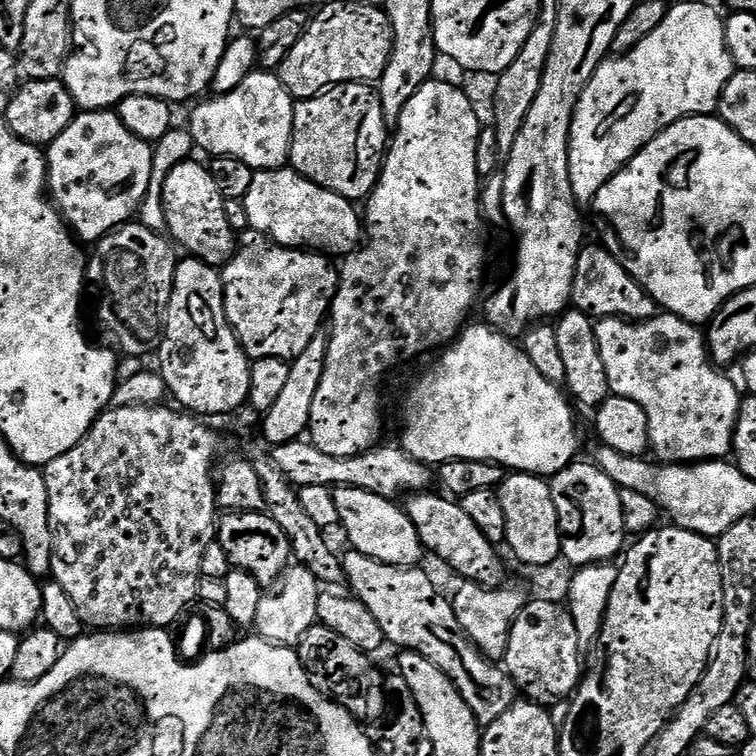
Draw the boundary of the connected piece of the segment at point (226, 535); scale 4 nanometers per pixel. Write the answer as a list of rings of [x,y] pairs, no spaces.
[[[267,511],[224,512],[218,520],[218,543],[226,550],[229,565],[250,573],[265,590],[271,589],[283,577],[294,560],[290,542],[286,534],[282,534],[282,526],[278,526]]]

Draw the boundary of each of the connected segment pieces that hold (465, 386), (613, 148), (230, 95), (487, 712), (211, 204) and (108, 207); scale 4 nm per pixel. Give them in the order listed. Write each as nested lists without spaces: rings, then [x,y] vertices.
[[[491,326],[483,327],[465,327],[455,343],[443,353],[445,356],[433,366],[432,377],[422,377],[409,390],[402,447],[418,462],[429,466],[451,460],[477,460],[500,464],[512,472],[529,472],[531,476],[557,476],[579,457],[576,455],[580,452],[580,432],[576,429],[573,405],[561,385],[552,384],[538,374],[534,362],[530,362],[513,337],[503,336]]]
[[[675,4],[662,23],[634,50],[606,58],[596,67],[574,110],[568,139],[568,165],[572,195],[581,205],[591,205],[598,190],[624,169],[660,132],[685,116],[710,116],[720,107],[720,95],[730,82],[734,65],[726,50],[724,20],[708,4]]]
[[[254,70],[234,90],[205,99],[192,112],[192,143],[197,149],[208,152],[209,157],[233,156],[253,170],[275,170],[289,163],[288,155],[292,145],[292,123],[294,122],[294,101],[282,86],[279,75],[272,70]]]
[[[351,550],[345,552],[342,559],[347,587],[350,589],[351,595],[357,596],[366,606],[366,610],[370,610],[370,614],[374,614],[374,618],[378,618],[378,626],[382,626],[385,641],[389,645],[397,644],[397,649],[417,652],[422,658],[434,662],[434,666],[438,666],[442,670],[442,674],[446,674],[446,678],[450,678],[450,682],[454,682],[458,694],[462,694],[466,706],[470,706],[474,718],[480,725],[486,726],[490,722],[502,718],[502,714],[506,714],[506,710],[518,699],[517,686],[499,663],[487,660],[472,645],[472,639],[458,626],[458,618],[452,609],[451,599],[447,595],[444,597],[436,589],[435,582],[426,573],[420,572],[419,567],[399,568],[390,566],[386,562],[378,562],[361,552]]]
[[[196,158],[184,160],[170,174],[164,183],[164,209],[171,239],[185,248],[189,257],[203,260],[205,264],[223,266],[231,260],[238,243],[237,233],[226,222],[224,196],[214,183],[211,171],[204,168]]]
[[[112,110],[99,112],[81,111],[58,134],[58,138],[46,148],[48,161],[48,195],[65,224],[81,241],[95,242],[117,228],[124,227],[139,213],[140,203],[146,198],[152,173],[153,145],[138,138],[126,126],[122,126],[119,116]]]

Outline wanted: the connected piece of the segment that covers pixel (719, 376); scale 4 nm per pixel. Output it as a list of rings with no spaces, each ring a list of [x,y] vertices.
[[[657,314],[652,317],[651,320],[641,320],[639,322],[633,322],[631,320],[618,320],[616,317],[611,316],[610,318],[606,318],[605,320],[597,320],[595,321],[596,325],[596,337],[598,338],[598,350],[602,354],[602,366],[606,366],[606,378],[608,379],[608,390],[609,393],[613,396],[621,396],[622,398],[630,398],[630,402],[638,402],[638,406],[642,406],[642,411],[646,414],[646,422],[650,426],[650,438],[648,439],[648,443],[650,445],[650,452],[653,457],[659,463],[662,464],[695,464],[702,460],[723,460],[725,457],[729,455],[732,451],[732,435],[734,434],[734,430],[736,429],[736,419],[738,418],[738,414],[740,413],[740,401],[742,399],[741,389],[738,387],[736,389],[736,384],[731,380],[728,376],[723,376],[721,369],[717,367],[717,365],[713,364],[711,356],[708,354],[708,346],[706,343],[706,336],[703,331],[697,325],[689,324],[687,320],[683,320],[682,318],[678,318],[677,316],[673,316],[671,314]]]

